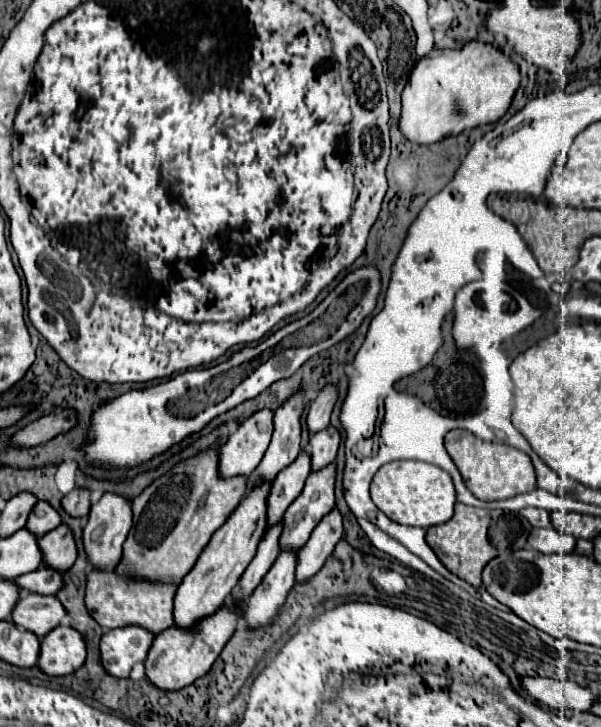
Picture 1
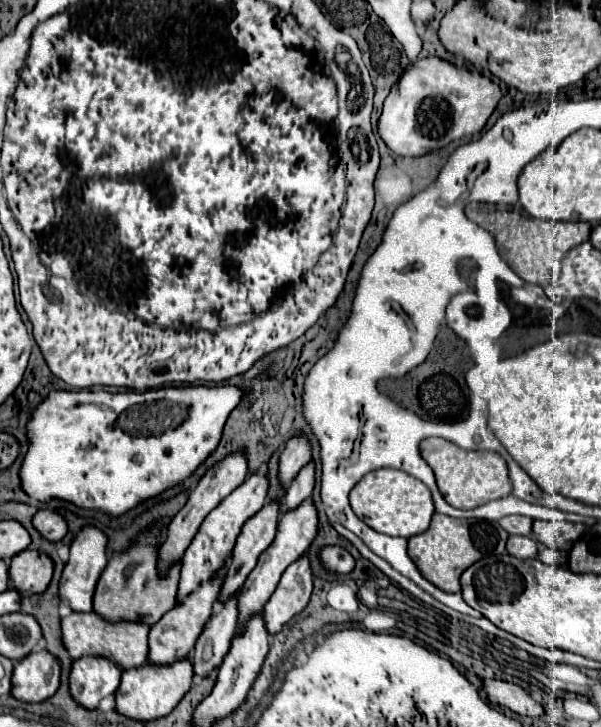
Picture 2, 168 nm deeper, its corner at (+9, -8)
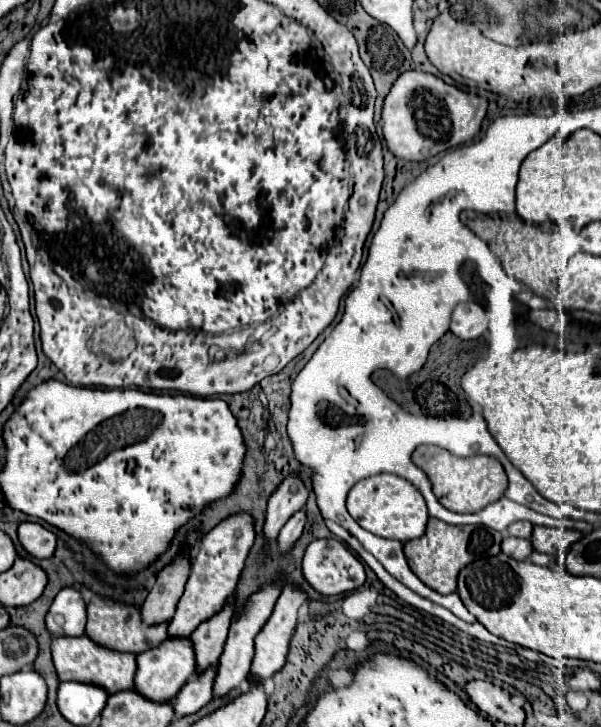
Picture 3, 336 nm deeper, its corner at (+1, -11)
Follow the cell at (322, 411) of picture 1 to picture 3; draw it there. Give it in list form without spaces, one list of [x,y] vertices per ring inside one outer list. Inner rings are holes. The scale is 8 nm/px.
[[[289,474],[277,490],[269,498],[267,508],[267,520],[265,520],[265,536],[269,540],[275,540],[283,524],[293,516],[297,510],[305,506],[309,498],[309,490],[305,482],[299,478],[299,474]]]

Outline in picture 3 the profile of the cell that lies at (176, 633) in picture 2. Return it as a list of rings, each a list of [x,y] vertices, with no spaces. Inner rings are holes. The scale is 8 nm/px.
[[[169,636],[159,646],[143,652],[137,656],[137,680],[135,688],[143,696],[149,696],[151,700],[173,700],[185,680],[191,680],[195,676],[195,648],[189,636]]]

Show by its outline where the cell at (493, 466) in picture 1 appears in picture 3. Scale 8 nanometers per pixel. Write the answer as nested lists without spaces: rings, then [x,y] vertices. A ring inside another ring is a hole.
[[[419,446],[413,452],[413,462],[429,476],[433,484],[433,492],[441,504],[453,512],[479,512],[491,502],[497,502],[505,496],[507,490],[507,474],[501,466],[501,462],[493,456],[469,456],[461,458],[445,448],[439,446]]]

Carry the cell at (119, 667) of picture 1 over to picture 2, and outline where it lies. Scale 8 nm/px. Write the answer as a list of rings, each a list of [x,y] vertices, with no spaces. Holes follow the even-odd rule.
[[[81,657],[73,663],[73,669],[69,673],[69,693],[73,701],[77,701],[77,705],[81,705],[83,709],[97,709],[99,701],[117,689],[119,681],[121,681],[121,669],[111,661],[103,657]]]

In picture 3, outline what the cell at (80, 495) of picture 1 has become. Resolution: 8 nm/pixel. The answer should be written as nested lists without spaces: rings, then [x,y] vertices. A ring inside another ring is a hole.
[[[21,522],[19,542],[23,548],[37,558],[51,558],[57,548],[57,536],[39,522]]]

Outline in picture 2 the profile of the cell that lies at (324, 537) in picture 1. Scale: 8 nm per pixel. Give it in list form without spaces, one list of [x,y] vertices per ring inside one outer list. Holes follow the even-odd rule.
[[[301,557],[299,561],[289,565],[289,569],[285,569],[273,597],[263,609],[263,621],[269,635],[279,633],[287,621],[291,621],[297,613],[305,609],[311,589],[313,575],[309,569],[309,561],[307,557]]]

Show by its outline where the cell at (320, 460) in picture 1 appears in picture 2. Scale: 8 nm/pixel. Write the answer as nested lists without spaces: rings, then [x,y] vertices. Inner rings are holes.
[[[309,463],[309,465],[305,465],[301,469],[301,473],[297,475],[297,479],[289,485],[289,489],[285,493],[285,499],[283,499],[285,511],[297,509],[305,499],[311,497],[311,491],[313,491],[313,485],[315,485],[313,475],[315,475],[315,465],[313,463]]]

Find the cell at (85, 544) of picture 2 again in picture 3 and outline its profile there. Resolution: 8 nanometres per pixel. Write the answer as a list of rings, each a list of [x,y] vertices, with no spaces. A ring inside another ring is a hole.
[[[77,586],[63,588],[49,608],[47,628],[53,630],[55,636],[57,634],[81,636],[85,632],[85,624],[87,624],[87,604],[83,592]]]

